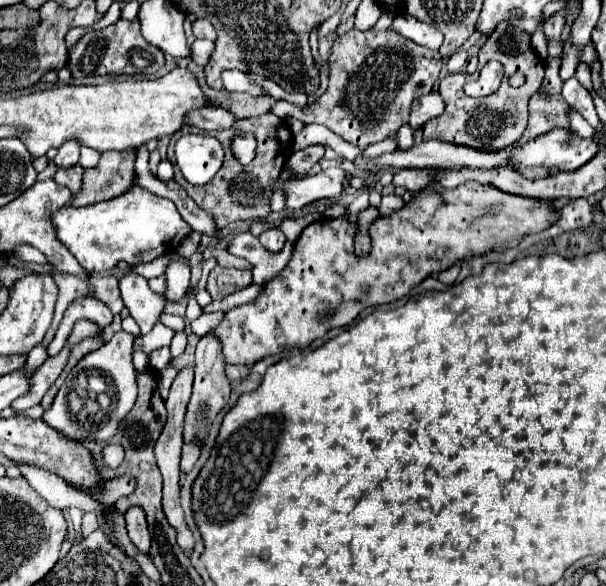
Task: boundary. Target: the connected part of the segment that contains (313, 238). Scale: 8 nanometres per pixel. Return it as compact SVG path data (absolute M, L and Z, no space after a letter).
M477 182L463 184L455 190L443 190L441 194L423 188L415 192L413 200L401 210L393 212L391 216L381 216L371 224L371 254L367 258L355 258L351 240L355 238L357 228L351 226L345 218L323 218L303 230L303 234L295 242L293 256L281 276L265 284L265 290L253 304L229 310L223 322L213 330L213 334L221 340L223 358L227 366L253 366L269 354L279 354L289 348L307 348L315 338L321 338L327 330L337 326L349 326L365 308L391 304L403 298L421 280L435 272L451 268L457 260L467 260L471 256L479 256L491 250L505 250L517 246L517 242L525 234L541 232L551 226L553 220L557 220L557 210L551 208L549 202L505 194L493 186L483 188Z

